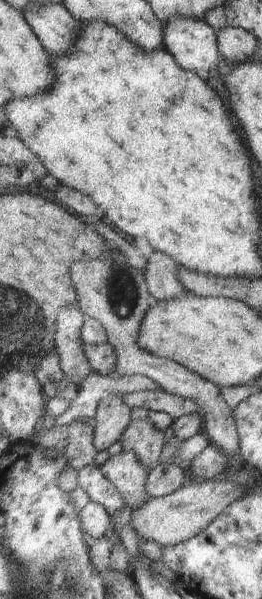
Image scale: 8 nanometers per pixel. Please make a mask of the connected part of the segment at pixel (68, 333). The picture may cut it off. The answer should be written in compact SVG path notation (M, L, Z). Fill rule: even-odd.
M66 307L58 315L56 349L65 374L79 387L82 379L93 371L84 351L82 328L86 315L76 307Z

